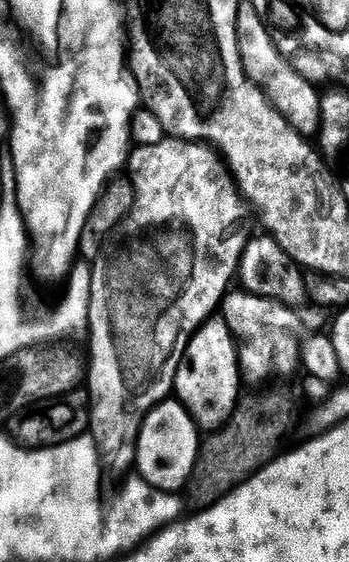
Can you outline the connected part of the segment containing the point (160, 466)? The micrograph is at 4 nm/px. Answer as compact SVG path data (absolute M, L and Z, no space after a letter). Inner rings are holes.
M176 401L158 403L145 416L145 423L137 438L136 474L155 489L170 493L180 492L180 487L182 486L182 490L193 478L193 469L197 465L202 447L203 439L199 428L183 404Z

